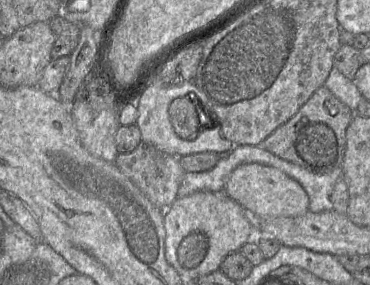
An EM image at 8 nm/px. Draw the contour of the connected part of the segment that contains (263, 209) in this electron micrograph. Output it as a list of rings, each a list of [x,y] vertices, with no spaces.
[[[246,163],[230,174],[223,190],[246,211],[259,218],[296,217],[309,211],[309,198],[304,188],[293,178],[272,166]]]

